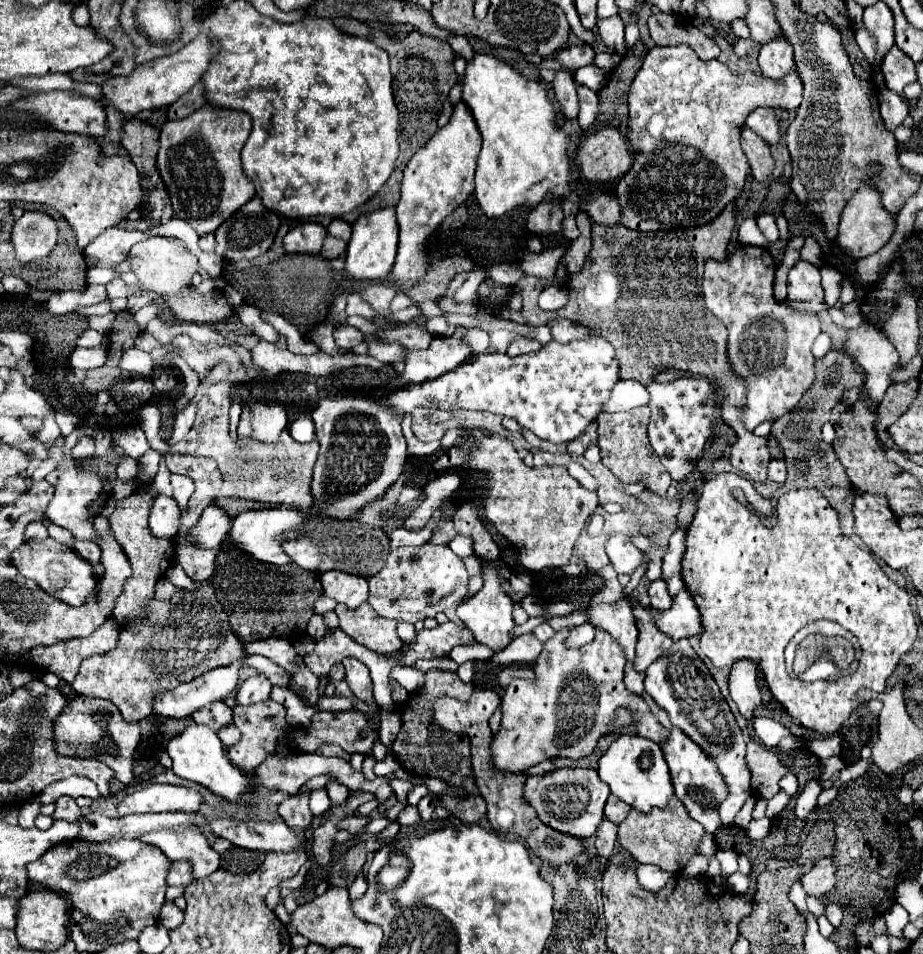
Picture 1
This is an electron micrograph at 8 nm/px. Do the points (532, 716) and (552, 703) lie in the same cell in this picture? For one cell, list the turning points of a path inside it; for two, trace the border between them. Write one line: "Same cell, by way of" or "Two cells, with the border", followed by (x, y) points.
Same cell, by way of (544, 711)

